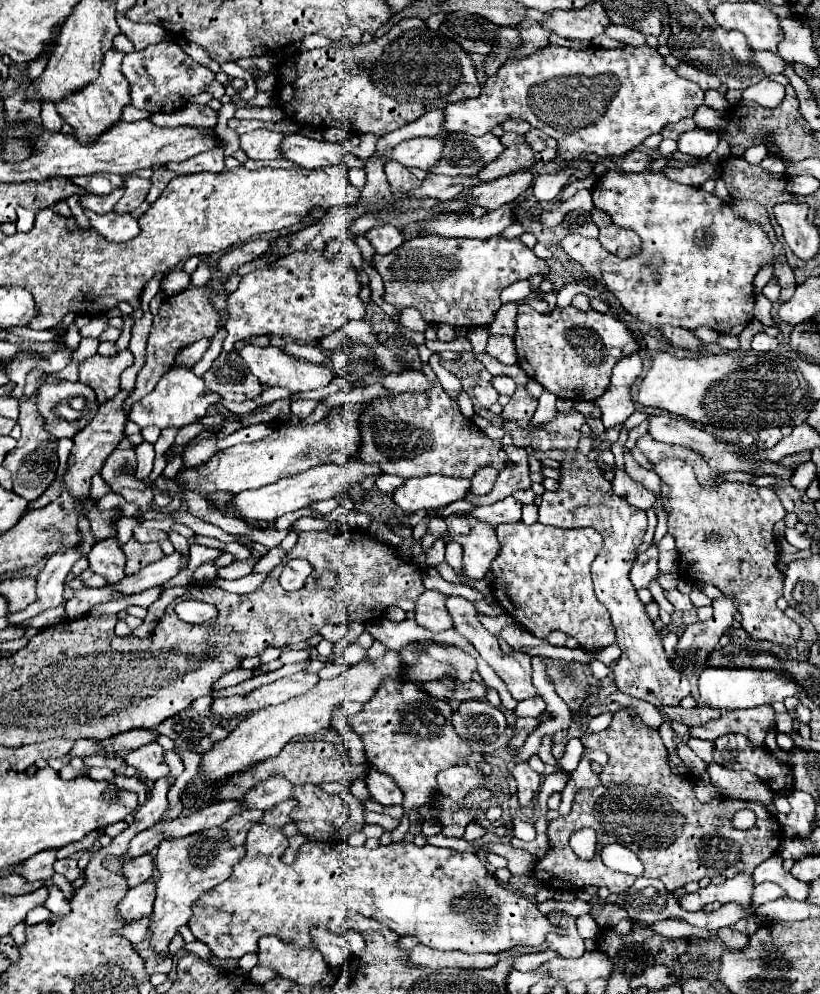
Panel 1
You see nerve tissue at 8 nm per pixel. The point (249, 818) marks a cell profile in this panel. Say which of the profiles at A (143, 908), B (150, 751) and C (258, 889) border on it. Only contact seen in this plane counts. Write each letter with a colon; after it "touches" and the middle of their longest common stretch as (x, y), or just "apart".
A: apart
B: apart
C: touches (249, 830)

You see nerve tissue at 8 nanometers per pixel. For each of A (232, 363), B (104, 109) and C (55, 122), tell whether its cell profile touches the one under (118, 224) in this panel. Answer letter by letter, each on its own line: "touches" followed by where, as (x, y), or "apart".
A: apart
B: apart
C: apart

